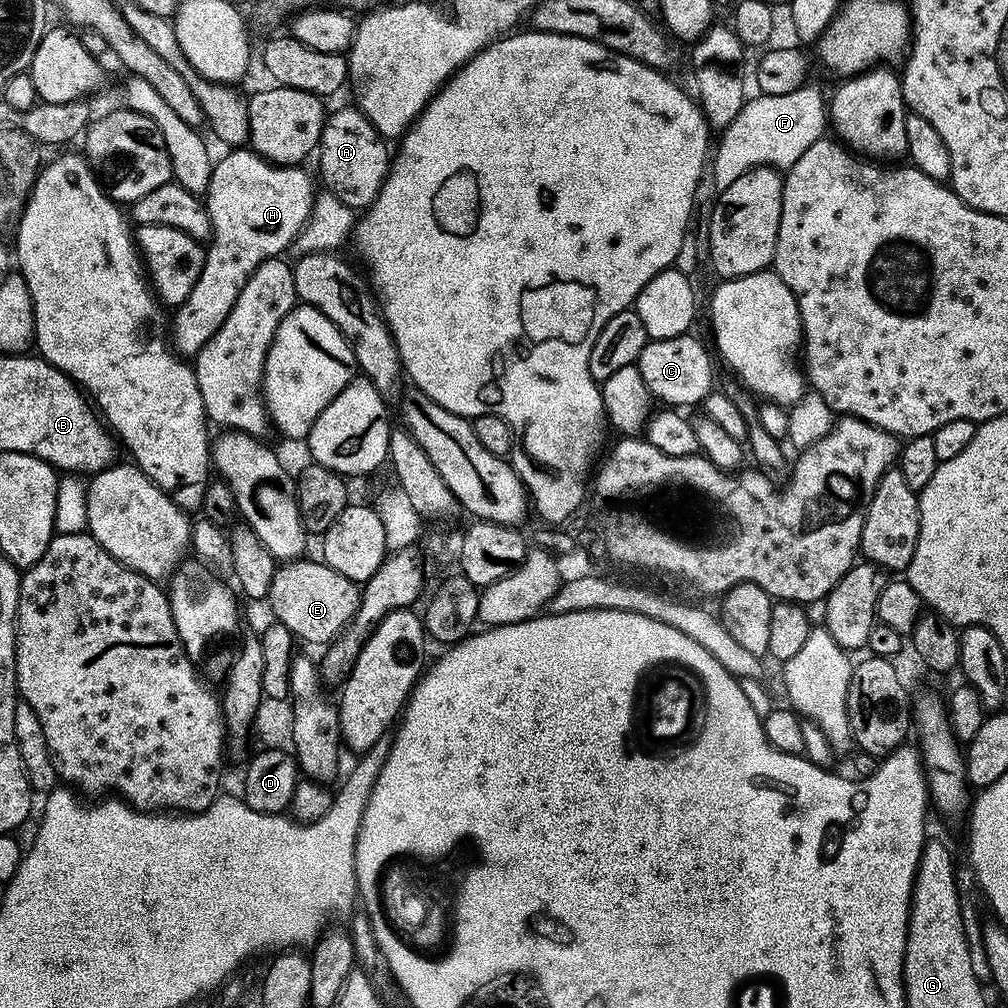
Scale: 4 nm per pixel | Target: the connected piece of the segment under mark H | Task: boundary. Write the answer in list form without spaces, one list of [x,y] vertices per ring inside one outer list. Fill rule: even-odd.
[[[236,146],[225,152],[228,153],[212,165],[212,177],[206,193],[212,235],[204,254],[202,274],[198,274],[194,290],[190,290],[182,303],[175,305],[173,312],[176,313],[170,316],[171,343],[175,351],[185,358],[195,358],[203,352],[210,338],[214,338],[214,334],[224,327],[230,310],[234,310],[234,302],[238,302],[238,294],[242,294],[254,270],[258,270],[262,262],[279,257],[293,247],[294,239],[308,222],[313,200],[318,195],[318,188],[312,185],[311,174],[303,172],[303,167],[272,164],[248,146]]]

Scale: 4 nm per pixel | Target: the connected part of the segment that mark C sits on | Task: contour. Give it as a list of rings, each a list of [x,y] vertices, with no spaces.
[[[692,335],[649,340],[635,362],[636,369],[642,374],[642,382],[646,382],[649,394],[659,403],[661,400],[661,405],[696,404],[700,406],[714,390],[714,384],[712,384],[713,353],[710,348],[710,353],[708,353],[707,346],[698,337]]]

